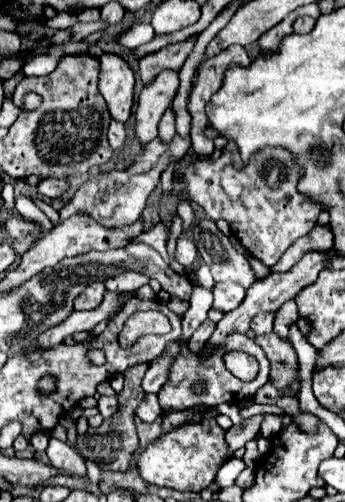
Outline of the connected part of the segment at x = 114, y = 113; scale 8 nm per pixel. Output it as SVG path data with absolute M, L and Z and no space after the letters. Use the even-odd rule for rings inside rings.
M103 54L99 74L99 90L109 106L111 118L125 122L133 106L133 86L135 76L127 62L115 54Z

